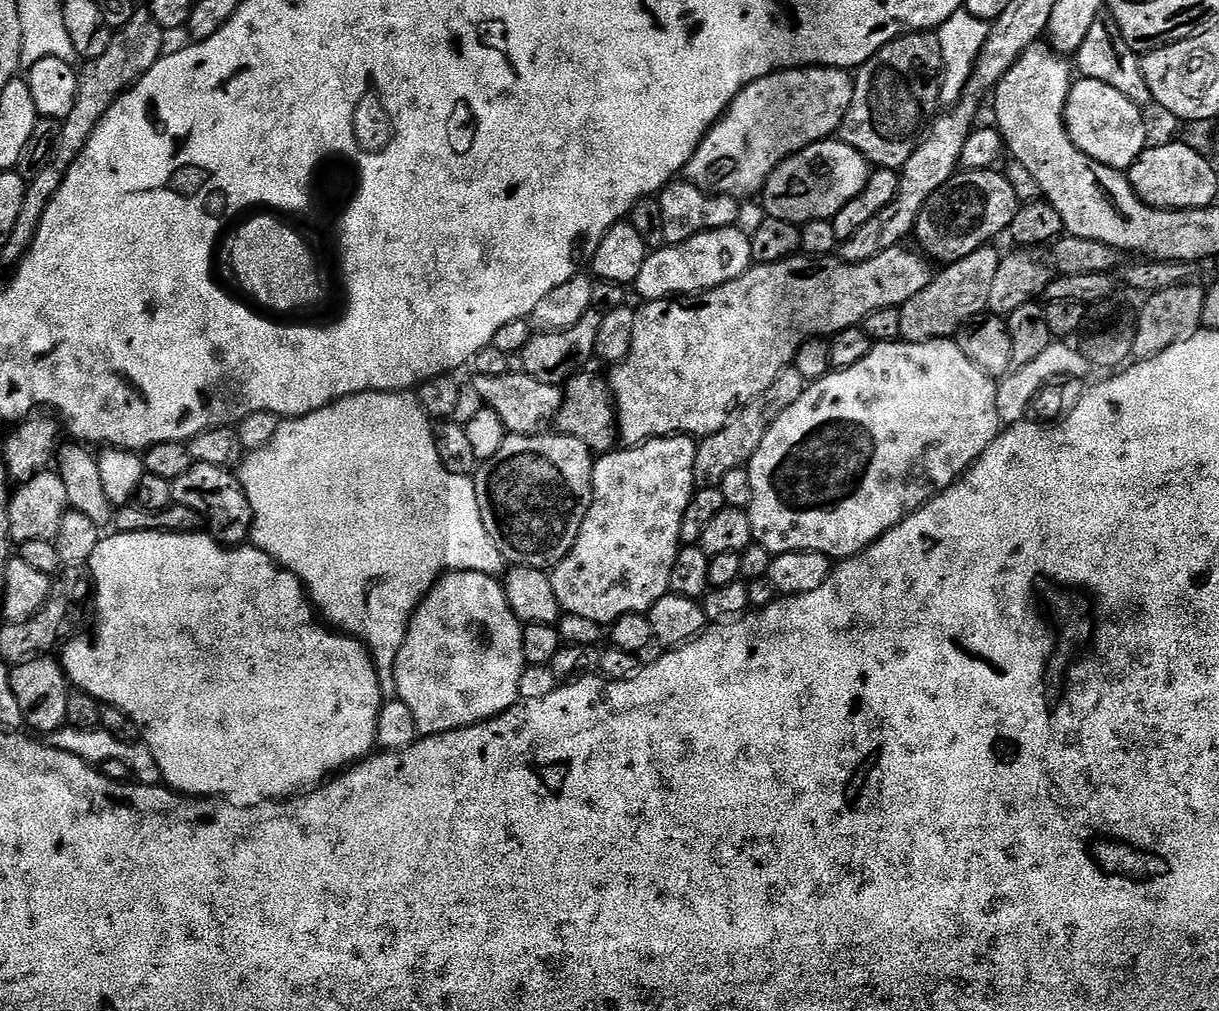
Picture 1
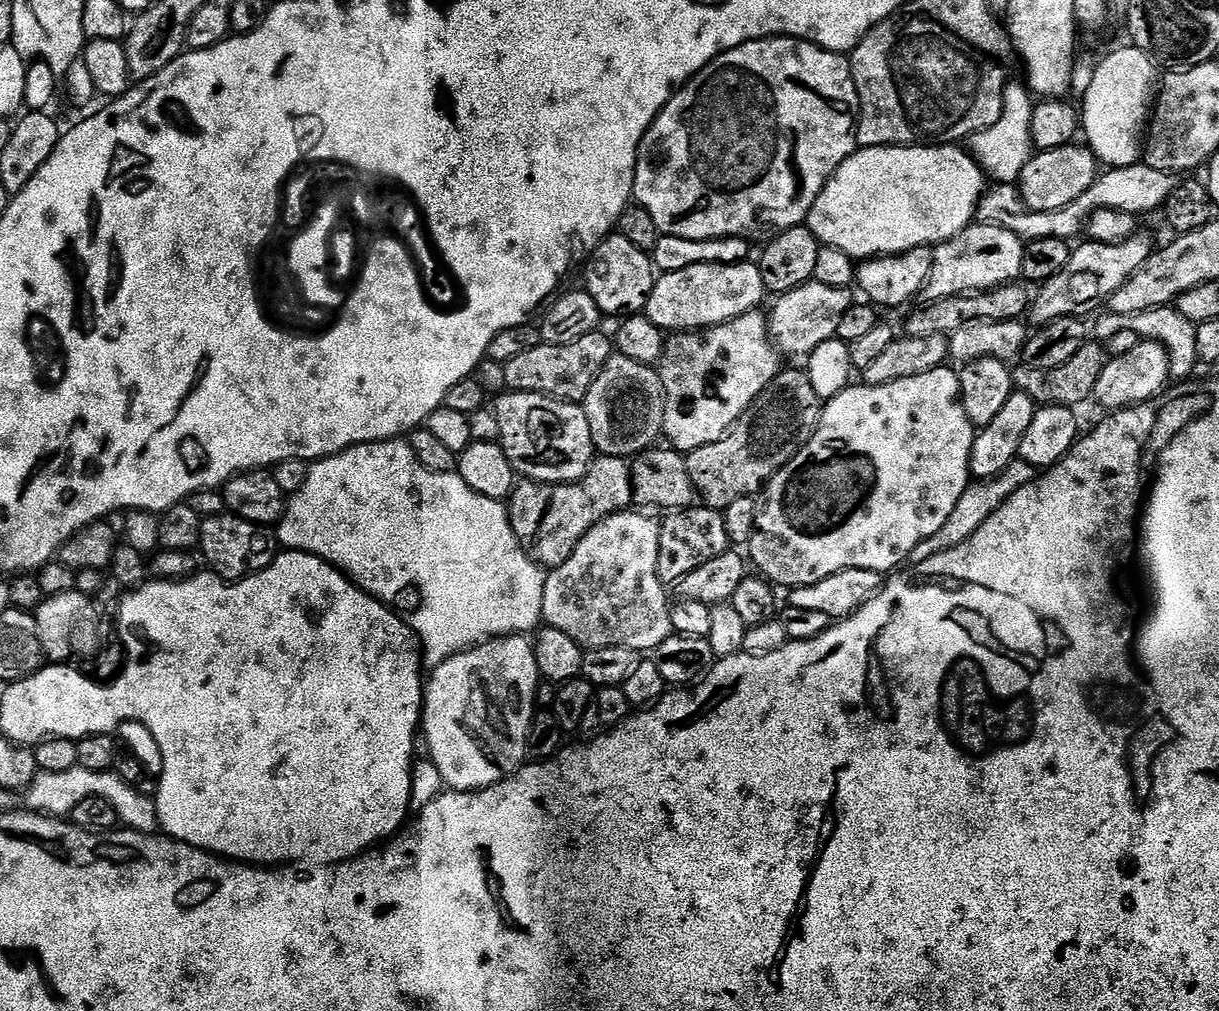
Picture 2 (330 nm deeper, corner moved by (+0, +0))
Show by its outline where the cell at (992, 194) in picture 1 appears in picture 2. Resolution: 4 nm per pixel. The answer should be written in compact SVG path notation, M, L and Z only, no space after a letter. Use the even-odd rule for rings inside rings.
M1064 144L1054 150L1037 151L1026 170L1022 170L1018 181L1018 196L1024 201L1029 212L1057 212L1070 206L1070 202L1082 198L1082 194L1086 194L1086 190L1094 186L1098 175L1096 155L1088 146L1076 147Z

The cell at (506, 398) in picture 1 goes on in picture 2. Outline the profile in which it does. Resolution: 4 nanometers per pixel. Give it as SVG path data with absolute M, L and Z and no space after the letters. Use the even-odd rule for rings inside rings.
M511 390L505 393L505 396L497 398L496 408L494 407L500 431L498 443L504 449L506 458L510 458L510 466L515 470L517 477L537 480L540 484L573 484L582 479L594 459L590 422L583 407L580 404L571 404L568 400L555 400L542 394Z

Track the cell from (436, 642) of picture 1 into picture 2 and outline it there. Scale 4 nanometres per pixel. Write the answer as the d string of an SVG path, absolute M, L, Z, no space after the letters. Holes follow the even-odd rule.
M517 634L515 636L497 636L494 640L486 640L483 644L478 644L474 648L467 648L464 652L454 654L454 658L450 658L446 662L442 662L442 666L431 669L430 675L427 677L424 685L424 710L422 713L422 736L428 739L428 748L430 751L430 759L434 762L434 766L438 766L439 772L442 774L445 785L454 792L477 792L483 788L494 786L498 782L502 782L507 776L514 775L519 768L523 768L528 760L528 735L530 734L530 726L532 718L536 715L538 707L535 702L536 688L542 681L540 671L538 670L538 662L536 661L536 649L533 641L527 635Z

